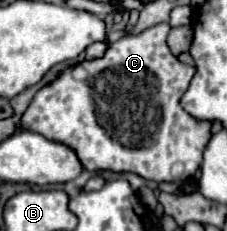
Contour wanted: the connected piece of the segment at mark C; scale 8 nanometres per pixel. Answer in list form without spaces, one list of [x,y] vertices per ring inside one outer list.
[[[160,23],[146,29],[140,35],[122,37],[120,41],[112,43],[102,59],[82,61],[76,67],[66,69],[56,81],[42,87],[26,113],[22,115],[22,129],[38,131],[46,139],[60,141],[76,151],[84,169],[88,171],[130,171],[138,173],[144,179],[162,183],[174,181],[174,165],[182,163],[182,177],[186,179],[200,169],[204,147],[210,141],[210,123],[196,121],[180,107],[180,97],[188,89],[190,79],[194,77],[196,69],[192,65],[174,63],[178,61],[166,45],[170,25]]]

